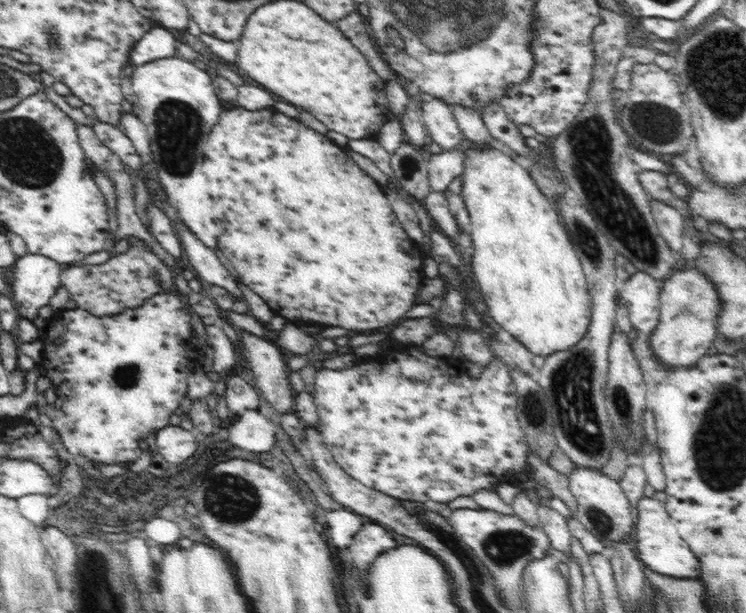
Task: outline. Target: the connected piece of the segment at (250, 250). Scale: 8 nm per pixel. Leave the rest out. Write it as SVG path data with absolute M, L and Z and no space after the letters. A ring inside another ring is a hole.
M244 108L223 110L220 114L220 120L212 126L212 131L206 134L202 138L202 142L200 142L200 154L202 154L200 160L202 160L204 176L208 176L208 182L212 186L210 192L214 196L218 196L218 190L220 190L220 196L222 198L228 198L228 200L224 200L224 206L218 208L218 212L224 214L224 222L226 224L220 228L217 248L230 260L230 264L238 272L241 282L268 302L268 306L274 310L273 314L276 314L276 316L284 316L286 320L290 320L294 324L318 322L318 324L326 324L326 326L342 326L346 330L376 330L376 328L384 328L384 326L392 324L394 318L402 316L412 304L416 304L414 294L416 294L416 290L418 290L418 286L422 282L420 280L422 278L422 272L420 270L422 270L422 262L424 260L423 256L420 256L420 247L418 247L418 250L414 250L414 246L418 245L408 240L408 234L400 226L398 218L392 214L390 202L386 200L386 196L380 190L380 186L366 172L362 172L348 158L348 154L342 148L334 146L326 136L318 134L316 130L312 130L312 128L308 128L308 126L304 126L304 124L288 118L288 116L278 114L278 118L280 120L276 120L276 112L272 112L272 110L256 110L256 112L248 112ZM348 230L350 232L364 232L364 230L374 232L376 230L374 232L376 236L348 234Z

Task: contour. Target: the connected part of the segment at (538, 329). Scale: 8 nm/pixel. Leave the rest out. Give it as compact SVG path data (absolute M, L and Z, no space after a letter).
M496 147L470 148L465 156L461 197L471 220L469 234L475 249L472 272L481 286L490 316L533 355L545 357L574 347L590 324L592 303L580 259L556 208L537 187L530 173Z

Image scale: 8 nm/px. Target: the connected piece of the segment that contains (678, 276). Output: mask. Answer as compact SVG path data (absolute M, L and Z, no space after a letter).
M700 269L675 271L666 279L659 294L659 322L648 336L652 355L664 367L691 367L706 350L713 346L718 335L716 320L721 300L712 279Z

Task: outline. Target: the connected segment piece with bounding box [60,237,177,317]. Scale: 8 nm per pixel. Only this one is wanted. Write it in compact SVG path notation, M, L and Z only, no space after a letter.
M136 237L128 239L126 252L104 261L100 266L71 264L60 273L61 285L70 293L78 308L103 317L119 314L124 309L139 307L150 296L177 290L175 279L168 268L143 240Z

